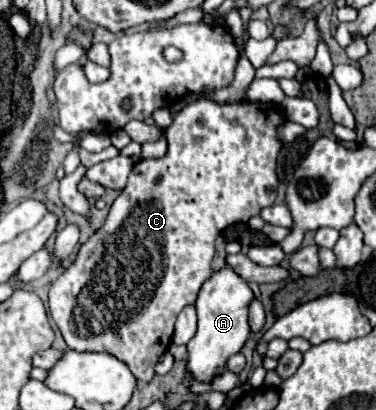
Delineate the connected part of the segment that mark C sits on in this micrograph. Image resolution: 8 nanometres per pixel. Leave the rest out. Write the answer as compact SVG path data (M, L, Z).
M194 101L190 105L186 105L176 117L172 127L166 129L166 141L168 141L168 153L162 159L142 159L132 167L132 173L128 177L128 185L126 189L116 197L116 201L112 203L110 215L106 219L106 223L86 241L82 243L78 255L70 261L70 265L58 275L58 279L52 283L50 289L50 309L52 309L52 319L56 323L56 327L60 329L66 345L74 351L104 351L114 355L116 359L120 359L122 363L128 365L128 369L134 373L136 379L140 381L152 381L154 377L154 367L160 359L160 355L168 349L172 333L174 333L174 321L178 317L178 313L182 311L182 307L196 303L198 299L198 291L204 285L204 281L210 279L212 269L212 257L214 257L214 239L220 235L222 229L234 225L234 223L246 223L250 217L258 215L260 209L268 207L274 203L276 199L276 189L278 189L278 177L276 177L276 157L278 151L282 149L282 143L276 137L278 127L286 121L284 111L280 105L272 105L272 103L238 103L238 105L218 105L214 101Z

